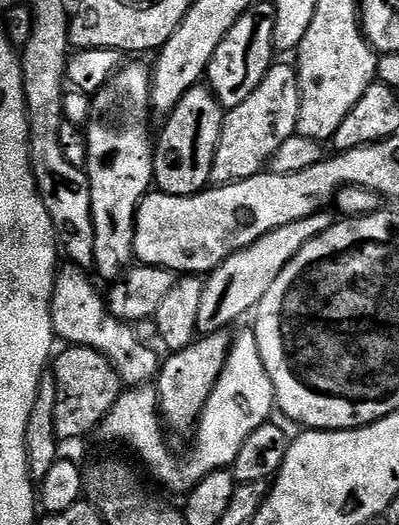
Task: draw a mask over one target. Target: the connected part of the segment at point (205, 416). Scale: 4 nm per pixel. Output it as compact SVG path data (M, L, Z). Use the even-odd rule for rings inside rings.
M248 328L240 335L232 338L232 349L228 352L228 359L210 392L210 396L204 404L204 410L201 411L194 431L196 443L192 446L192 451L185 458L175 458L168 454L164 458L164 434L162 429L162 419L155 409L140 410L140 393L136 388L128 388L121 393L120 399L110 408L110 412L104 418L102 431L112 442L121 442L124 446L129 446L138 457L144 461L144 466L156 478L161 478L172 490L184 490L191 492L197 484L208 474L213 474L215 470L229 469L238 456L239 449L246 441L246 436L254 432L263 422L269 421L273 417L274 407L276 406L276 389L266 372L266 364L262 364L262 356L258 352L258 340L256 339L255 329Z

